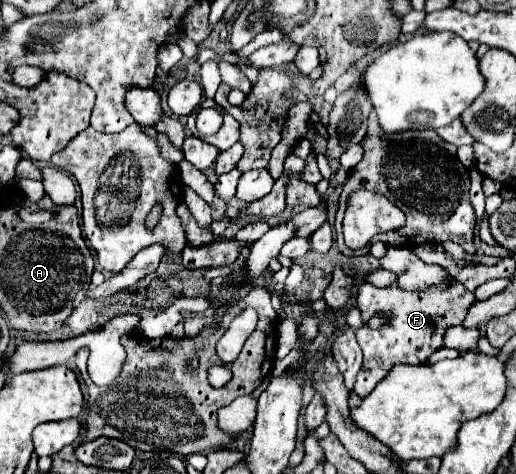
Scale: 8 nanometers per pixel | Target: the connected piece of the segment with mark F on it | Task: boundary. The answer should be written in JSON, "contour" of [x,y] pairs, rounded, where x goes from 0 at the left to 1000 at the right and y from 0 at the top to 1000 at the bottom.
{"contour":[[[880,593],[880,601],[868,614],[826,610],[810,622],[775,614],[771,597],[764,597],[752,610],[736,610],[736,605],[725,605],[721,597],[705,597],[694,605],[690,635],[705,677],[713,677],[733,656],[744,656],[756,669],[756,681],[736,698],[721,698],[713,690],[702,690],[690,698],[694,728],[702,732],[702,745],[705,745],[705,770],[690,800],[686,825],[698,838],[709,838],[756,787],[764,770],[775,770],[775,766],[822,770],[829,753],[857,732],[857,703],[872,686],[891,686],[899,677],[907,648],[919,639],[919,618],[903,614],[888,593]]]}

